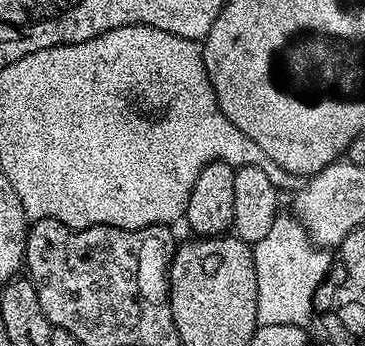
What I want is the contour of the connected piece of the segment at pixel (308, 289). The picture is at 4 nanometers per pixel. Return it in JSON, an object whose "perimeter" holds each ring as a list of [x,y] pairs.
{"perimeter":[[[291,213],[279,214],[273,221],[273,229],[269,229],[268,235],[254,244],[253,250],[260,324],[307,327],[311,315],[316,314],[315,294],[331,267],[332,252],[315,246],[306,227]]]}

